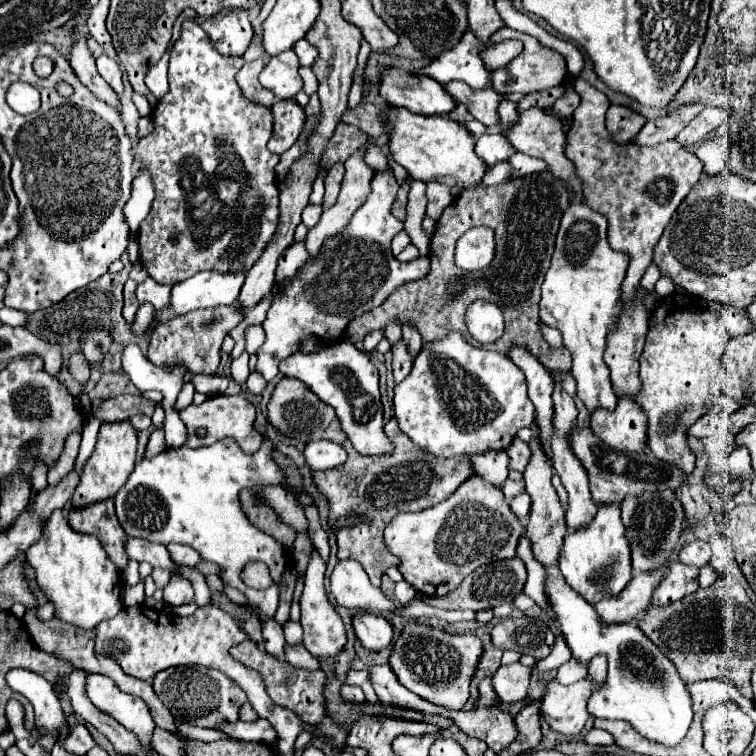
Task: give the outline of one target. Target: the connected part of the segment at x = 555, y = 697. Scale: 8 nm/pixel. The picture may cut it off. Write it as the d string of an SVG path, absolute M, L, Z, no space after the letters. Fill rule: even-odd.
M597 655L591 663L589 663L589 675L581 681L581 683L573 683L569 687L557 683L555 679L547 685L545 689L545 695L541 699L541 715L543 719L549 723L549 727L561 735L577 735L585 721L589 719L589 713L587 713L587 701L593 693L593 689L601 687L601 683L605 681L605 673L607 673L607 663L605 663L605 655Z

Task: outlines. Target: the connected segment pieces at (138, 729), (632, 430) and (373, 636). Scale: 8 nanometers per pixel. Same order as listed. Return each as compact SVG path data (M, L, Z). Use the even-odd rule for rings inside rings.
M95 673L87 677L87 695L97 709L109 713L117 723L133 731L145 747L149 747L149 739L155 729L155 723L143 699L119 691L113 679Z
M619 395L613 411L601 409L591 413L591 431L609 447L619 451L641 451L647 443L647 415L633 399Z
M357 613L353 617L353 629L361 645L369 651L381 651L393 641L393 627L381 615Z

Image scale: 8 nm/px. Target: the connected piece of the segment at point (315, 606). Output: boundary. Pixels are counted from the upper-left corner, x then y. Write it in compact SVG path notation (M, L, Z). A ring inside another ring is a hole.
M313 547L309 553L309 565L307 565L307 573L305 573L305 589L301 595L301 625L305 631L303 643L305 643L307 651L315 657L333 657L345 645L345 627L343 627L337 611L327 601L327 593L323 587L323 577L325 577L323 571L325 571L325 561Z

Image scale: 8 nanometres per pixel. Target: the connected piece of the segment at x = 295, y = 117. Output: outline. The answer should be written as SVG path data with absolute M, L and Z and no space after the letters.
M295 99L275 101L271 111L275 117L275 125L273 125L273 135L271 135L267 147L271 153L281 155L301 135L303 125L305 125L305 111Z

